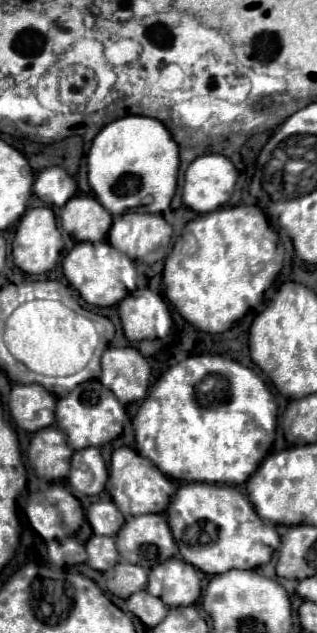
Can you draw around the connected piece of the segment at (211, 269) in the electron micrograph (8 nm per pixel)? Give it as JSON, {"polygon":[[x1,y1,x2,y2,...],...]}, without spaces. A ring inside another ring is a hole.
{"polygon":[[224,206,190,220,164,262,165,297,176,306,182,318,198,330,208,334,226,332,250,308,256,308,262,302,264,292,282,270,285,250,279,238,258,206]]}

